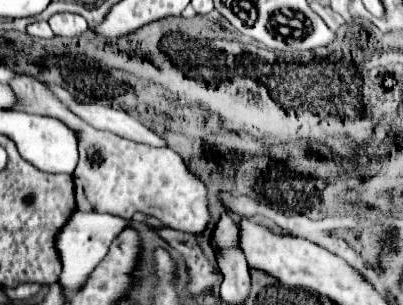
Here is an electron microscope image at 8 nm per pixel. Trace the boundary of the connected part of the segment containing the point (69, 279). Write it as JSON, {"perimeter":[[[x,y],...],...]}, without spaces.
{"perimeter":[[[75,210],[75,214],[71,216],[71,220],[65,224],[65,228],[57,234],[57,250],[61,256],[61,264],[63,264],[63,272],[59,278],[61,286],[67,288],[81,288],[81,284],[85,284],[85,280],[89,278],[89,272],[93,272],[93,268],[99,264],[101,258],[105,258],[105,254],[109,252],[111,242],[129,226],[129,220],[121,220],[109,214],[81,214],[79,210]]]}

